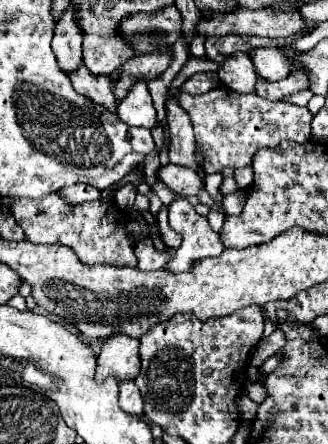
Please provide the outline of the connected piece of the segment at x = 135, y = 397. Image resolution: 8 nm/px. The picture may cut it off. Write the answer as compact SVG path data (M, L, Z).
M120 383L120 409L136 417L142 415L142 397L134 383Z

